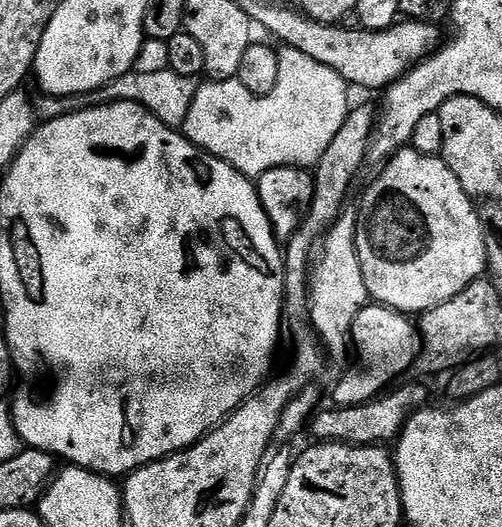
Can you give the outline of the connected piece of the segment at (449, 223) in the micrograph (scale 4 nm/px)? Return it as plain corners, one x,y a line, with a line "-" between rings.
405,146
377,172
356,216
362,278
369,297
380,303
377,305
419,314
450,302
485,275
486,241
477,205
440,156
418,154
418,150

